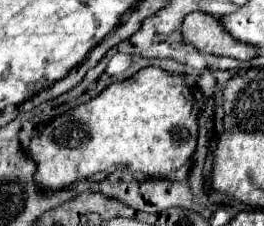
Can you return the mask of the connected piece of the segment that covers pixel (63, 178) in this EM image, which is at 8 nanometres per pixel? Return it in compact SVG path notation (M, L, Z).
M146 67L132 79L112 83L98 97L48 123L28 145L36 161L36 183L62 189L98 171L126 167L130 173L168 175L192 159L198 139L194 95L184 75Z

